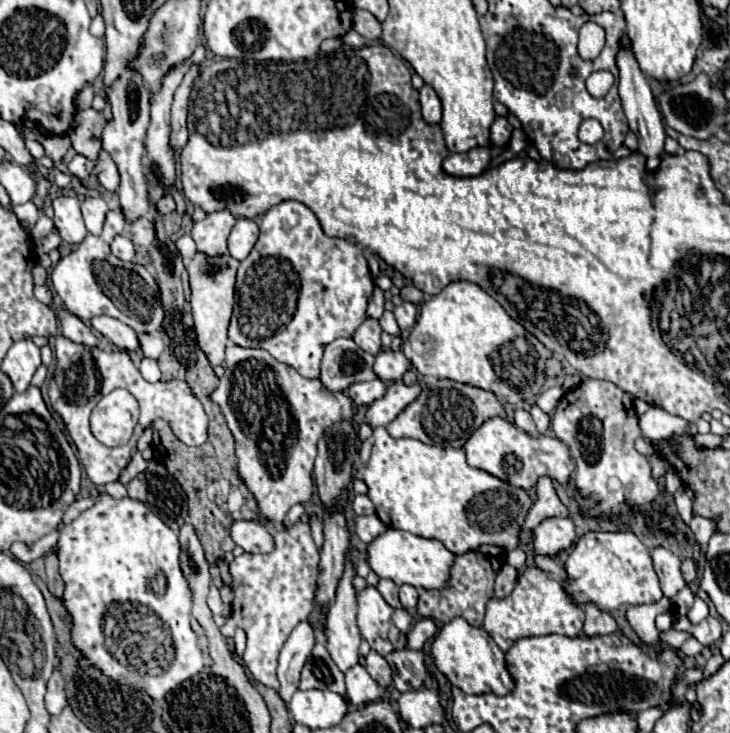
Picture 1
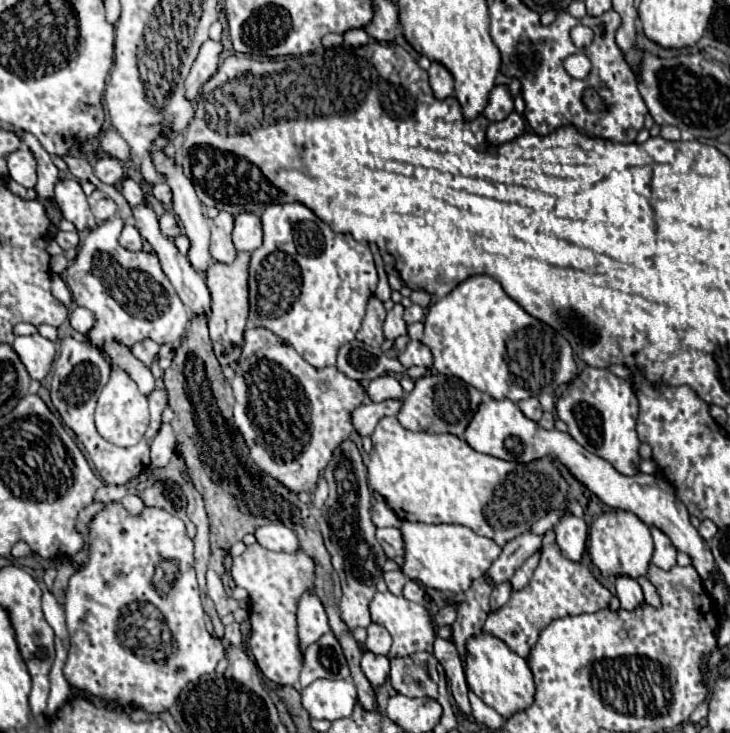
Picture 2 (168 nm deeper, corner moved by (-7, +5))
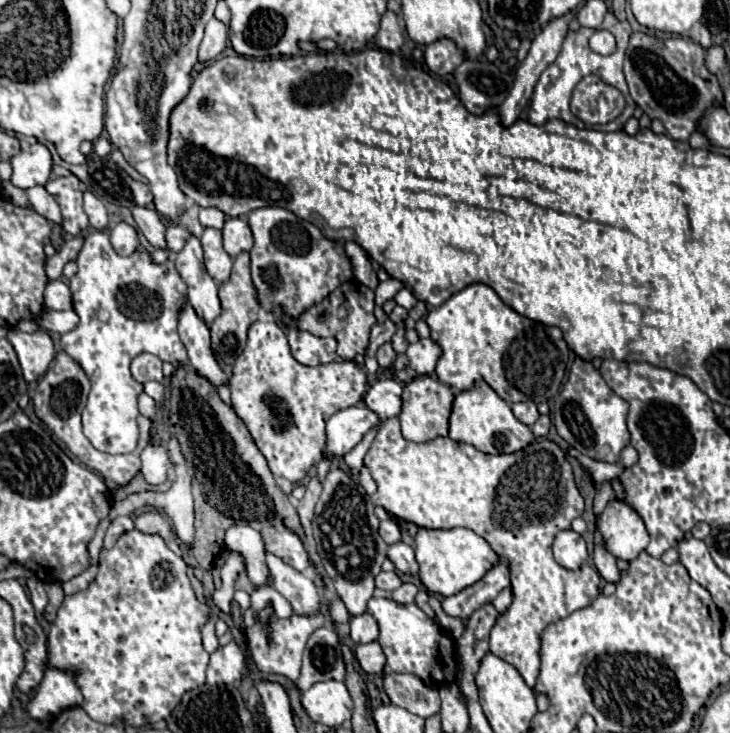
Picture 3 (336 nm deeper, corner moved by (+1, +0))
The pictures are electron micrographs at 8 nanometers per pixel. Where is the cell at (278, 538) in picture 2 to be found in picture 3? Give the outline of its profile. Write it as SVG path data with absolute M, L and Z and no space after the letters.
M290 530L266 534L264 546L266 546L266 552L276 554L278 558L284 558L284 562L288 562L288 566L292 566L300 572L306 572L310 566L308 552L306 552L302 540Z

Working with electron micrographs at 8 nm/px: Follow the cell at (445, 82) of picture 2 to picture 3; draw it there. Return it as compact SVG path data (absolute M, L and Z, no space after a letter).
M440 38L434 44L424 48L424 62L428 66L430 72L434 72L436 76L448 76L456 70L456 66L460 66L462 62L462 54L458 52L458 48L454 46L454 42Z

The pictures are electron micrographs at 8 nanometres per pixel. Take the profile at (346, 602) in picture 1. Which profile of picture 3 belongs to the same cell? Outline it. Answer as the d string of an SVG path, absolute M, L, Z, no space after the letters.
M332 468L324 480L312 528L322 566L336 594L346 604L350 618L366 612L366 604L374 592L374 578L386 560L386 542L378 536L378 524L380 520L374 514L370 496L358 480L342 468Z

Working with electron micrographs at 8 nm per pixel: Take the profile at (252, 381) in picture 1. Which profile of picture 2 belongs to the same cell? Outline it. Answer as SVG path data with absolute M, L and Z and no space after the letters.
M250 327L246 329L244 339L246 343L238 359L236 377L232 381L232 391L236 399L234 423L244 435L254 463L264 473L268 473L270 477L276 477L276 481L280 481L284 487L296 493L312 491L316 489L320 471L332 459L334 449L350 437L352 433L350 413L352 409L364 403L366 391L358 381L346 377L336 367L324 367L324 369L312 367L294 351L290 343L280 339L270 329Z

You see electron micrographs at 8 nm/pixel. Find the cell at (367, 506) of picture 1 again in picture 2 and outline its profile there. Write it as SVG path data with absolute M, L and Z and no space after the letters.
M374 501L372 521L376 523L376 527L400 527L402 525L402 521L396 517L396 513L384 501Z

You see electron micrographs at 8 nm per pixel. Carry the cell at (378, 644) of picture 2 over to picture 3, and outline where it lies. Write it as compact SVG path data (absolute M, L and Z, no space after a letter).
M366 612L362 616L350 618L350 636L354 640L354 644L368 644L378 640L378 622Z

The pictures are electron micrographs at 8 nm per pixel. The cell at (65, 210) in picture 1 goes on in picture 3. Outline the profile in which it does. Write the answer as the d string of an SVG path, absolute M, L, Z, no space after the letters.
M76 176L52 178L46 184L46 190L60 204L62 218L64 218L62 228L72 236L78 236L88 228L88 218L82 210L82 192L80 192L78 184L80 184L80 180Z

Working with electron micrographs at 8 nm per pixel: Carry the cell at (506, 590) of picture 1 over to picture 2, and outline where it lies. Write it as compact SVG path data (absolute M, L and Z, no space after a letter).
M508 581L496 585L490 595L490 611L498 611L502 605L506 605L510 599L510 593L512 593L512 589L510 589Z

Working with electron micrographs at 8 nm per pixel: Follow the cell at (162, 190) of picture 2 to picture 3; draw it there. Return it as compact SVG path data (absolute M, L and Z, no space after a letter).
M94 156L88 162L90 190L96 198L112 202L116 206L130 208L132 204L150 206L154 196L144 182L132 180L122 168L118 168L110 158Z

